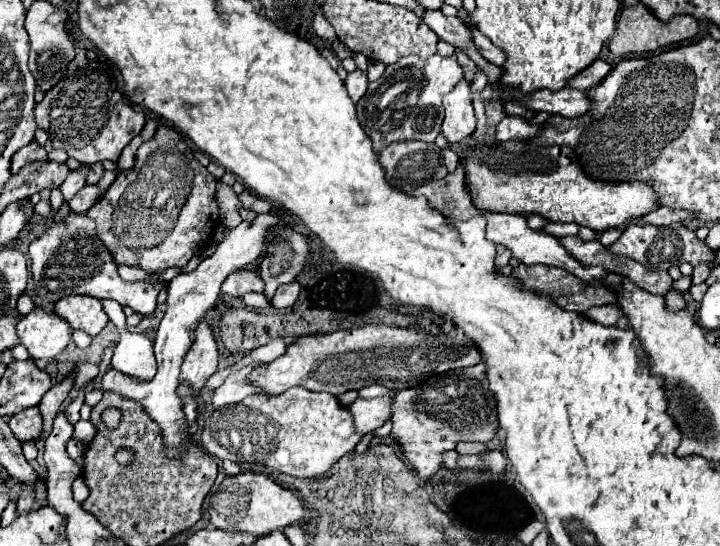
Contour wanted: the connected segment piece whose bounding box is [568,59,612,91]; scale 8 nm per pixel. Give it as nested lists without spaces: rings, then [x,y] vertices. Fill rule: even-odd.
[[[596,59],[592,65],[588,65],[584,71],[580,71],[578,75],[574,75],[572,79],[568,79],[568,87],[576,87],[576,89],[590,89],[594,87],[596,83],[600,83],[600,79],[604,79],[608,75],[612,67],[602,61],[602,59]]]

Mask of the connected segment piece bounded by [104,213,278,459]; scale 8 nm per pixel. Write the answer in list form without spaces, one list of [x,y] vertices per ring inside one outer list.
[[[272,213],[258,215],[252,223],[242,221],[238,227],[230,229],[230,233],[224,237],[224,241],[216,247],[214,255],[206,257],[194,271],[182,273],[166,285],[166,311],[164,311],[164,317],[160,321],[158,335],[154,341],[154,353],[158,359],[158,373],[152,381],[132,383],[130,379],[126,379],[116,369],[110,369],[104,377],[104,391],[116,391],[122,397],[130,397],[130,399],[138,401],[148,411],[148,415],[162,427],[166,451],[168,451],[168,457],[172,457],[172,459],[180,457],[182,443],[190,437],[188,423],[186,423],[184,411],[182,411],[182,403],[176,395],[180,365],[182,365],[182,359],[184,359],[188,347],[192,345],[190,331],[216,305],[216,299],[220,295],[220,287],[222,287],[224,279],[232,271],[238,271],[238,269],[254,263],[256,257],[264,251],[264,239],[268,235],[268,229],[276,223],[278,223],[278,219]]]

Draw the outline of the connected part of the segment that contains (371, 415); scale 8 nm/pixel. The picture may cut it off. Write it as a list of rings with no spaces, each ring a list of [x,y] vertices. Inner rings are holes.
[[[358,397],[350,405],[346,405],[348,413],[354,419],[354,427],[360,435],[378,429],[390,417],[390,397],[376,397],[376,399],[362,399]]]

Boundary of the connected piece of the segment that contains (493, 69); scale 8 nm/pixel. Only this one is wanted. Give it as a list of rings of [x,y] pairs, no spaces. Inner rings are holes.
[[[426,11],[422,15],[422,21],[444,41],[448,41],[450,45],[462,49],[488,77],[490,83],[494,81],[500,81],[500,77],[504,75],[504,69],[498,67],[498,65],[492,65],[488,63],[482,55],[480,55],[480,49],[476,47],[474,39],[472,39],[472,33],[470,29],[458,19],[458,17],[446,17],[442,11]]]

